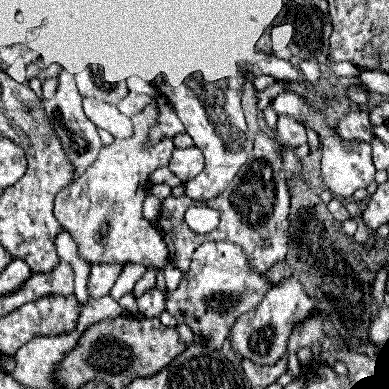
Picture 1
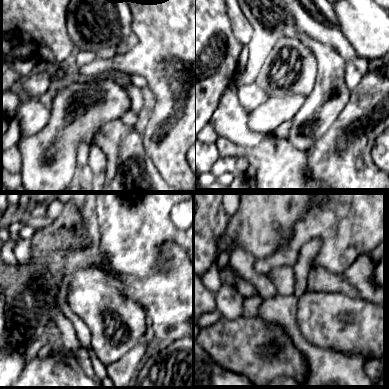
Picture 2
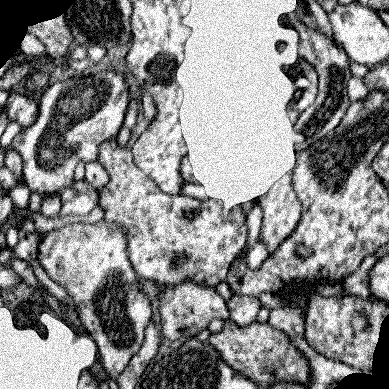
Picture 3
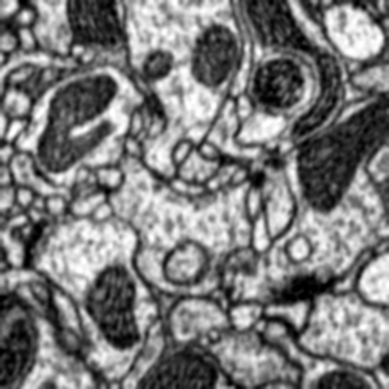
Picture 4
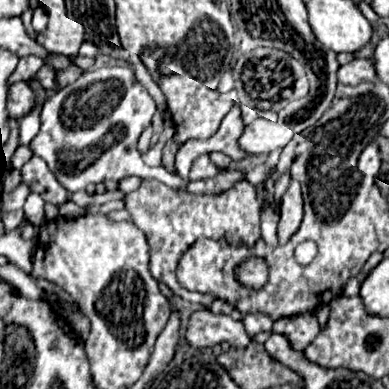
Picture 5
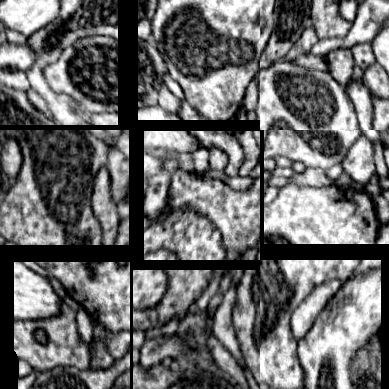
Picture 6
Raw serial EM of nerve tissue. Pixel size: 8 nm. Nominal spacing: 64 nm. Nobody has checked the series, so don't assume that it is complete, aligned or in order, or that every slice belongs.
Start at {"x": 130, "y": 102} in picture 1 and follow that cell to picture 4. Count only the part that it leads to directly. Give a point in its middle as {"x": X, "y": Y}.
{"x": 245, "y": 107}

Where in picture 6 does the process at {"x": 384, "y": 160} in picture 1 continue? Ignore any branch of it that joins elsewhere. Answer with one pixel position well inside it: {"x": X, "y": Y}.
{"x": 359, "y": 165}

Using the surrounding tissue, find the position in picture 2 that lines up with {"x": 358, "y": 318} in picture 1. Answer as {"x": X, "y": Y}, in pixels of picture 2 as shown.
{"x": 23, "y": 313}

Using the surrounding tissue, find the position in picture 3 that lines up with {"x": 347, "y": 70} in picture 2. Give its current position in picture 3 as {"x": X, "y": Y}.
{"x": 347, "y": 80}

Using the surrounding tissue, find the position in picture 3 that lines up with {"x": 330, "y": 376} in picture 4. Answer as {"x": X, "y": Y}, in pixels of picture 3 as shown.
{"x": 333, "y": 380}

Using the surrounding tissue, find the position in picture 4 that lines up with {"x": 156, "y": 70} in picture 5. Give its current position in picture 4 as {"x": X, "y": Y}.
{"x": 147, "y": 65}

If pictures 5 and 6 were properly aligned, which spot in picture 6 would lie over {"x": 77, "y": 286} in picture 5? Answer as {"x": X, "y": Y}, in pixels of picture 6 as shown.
{"x": 313, "y": 276}

